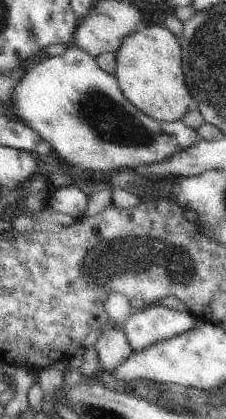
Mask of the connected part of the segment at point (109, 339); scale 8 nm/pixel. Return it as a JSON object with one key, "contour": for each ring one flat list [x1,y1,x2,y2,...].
{"contour":[[106,328,94,348,97,350,100,362,100,373,109,372,112,374,113,370,117,370,132,353,125,333,119,328,111,328,111,330]]}

